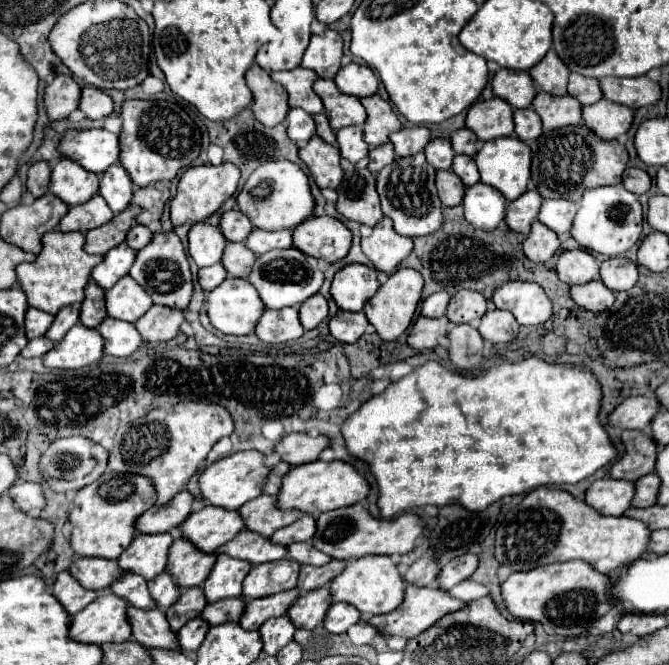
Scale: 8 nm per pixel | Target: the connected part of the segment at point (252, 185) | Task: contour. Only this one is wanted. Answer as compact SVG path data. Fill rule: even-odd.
M271 161L259 165L243 185L241 193L237 195L237 203L255 227L267 231L293 229L299 223L303 223L307 217L311 217L315 209L309 177L301 171L297 163L291 161Z

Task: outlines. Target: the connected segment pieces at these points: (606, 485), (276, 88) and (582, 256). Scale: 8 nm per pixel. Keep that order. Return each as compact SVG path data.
M605 477L595 481L587 489L585 503L603 515L623 515L631 507L633 493L635 493L633 483Z
M253 65L247 71L245 79L255 95L255 101L251 105L255 119L259 119L267 127L279 125L289 111L289 95L283 85L275 83L269 73L263 71L259 65Z
M585 249L563 251L557 261L557 273L567 285L583 285L599 275L599 263Z

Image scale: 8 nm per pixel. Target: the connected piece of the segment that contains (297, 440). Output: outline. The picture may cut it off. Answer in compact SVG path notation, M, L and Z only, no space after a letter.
M289 433L275 445L273 451L281 457L281 461L285 461L293 467L293 465L303 465L303 463L315 461L327 445L329 445L329 439L325 435Z

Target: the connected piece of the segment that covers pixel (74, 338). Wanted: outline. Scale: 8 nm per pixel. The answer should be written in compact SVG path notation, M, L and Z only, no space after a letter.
M75 325L63 341L43 357L45 367L77 371L97 363L103 357L103 337L97 329Z

